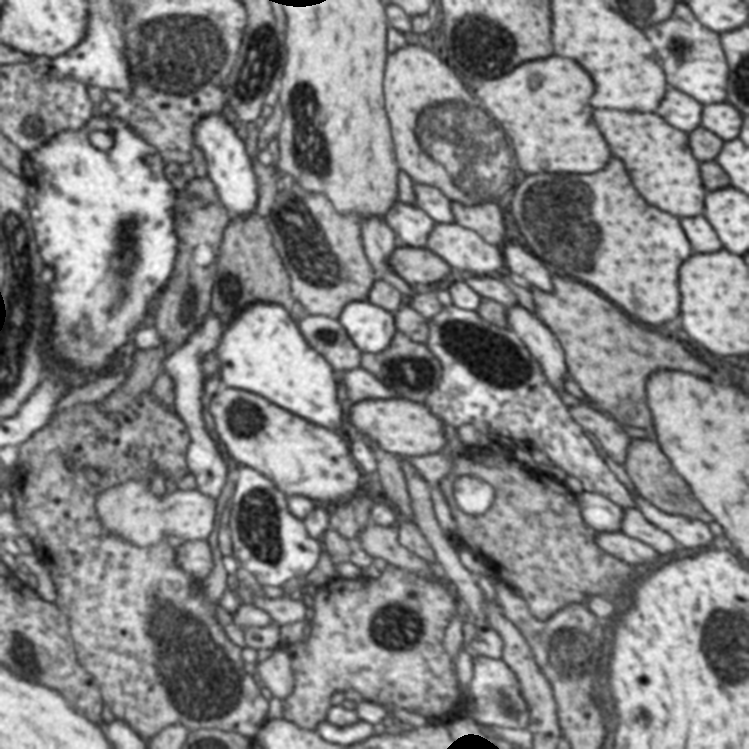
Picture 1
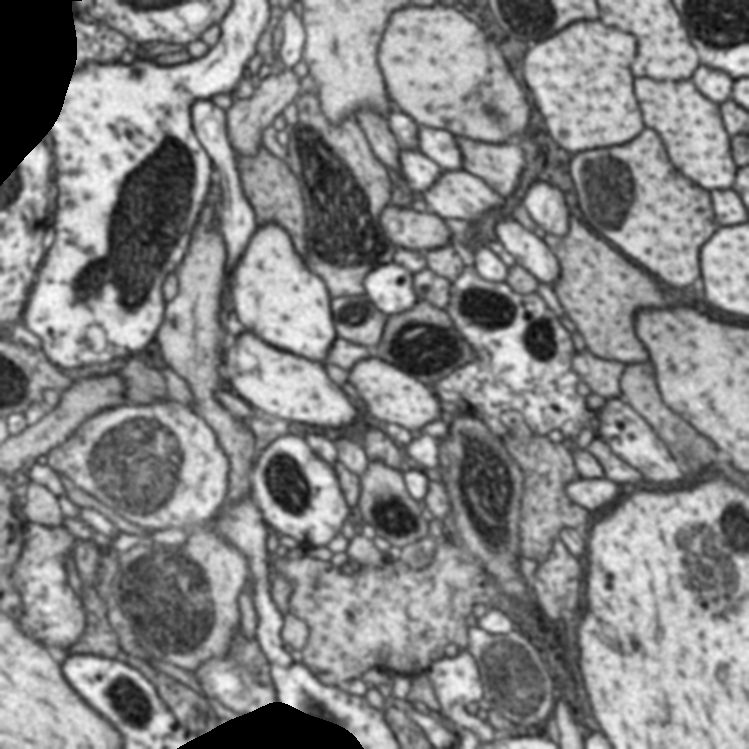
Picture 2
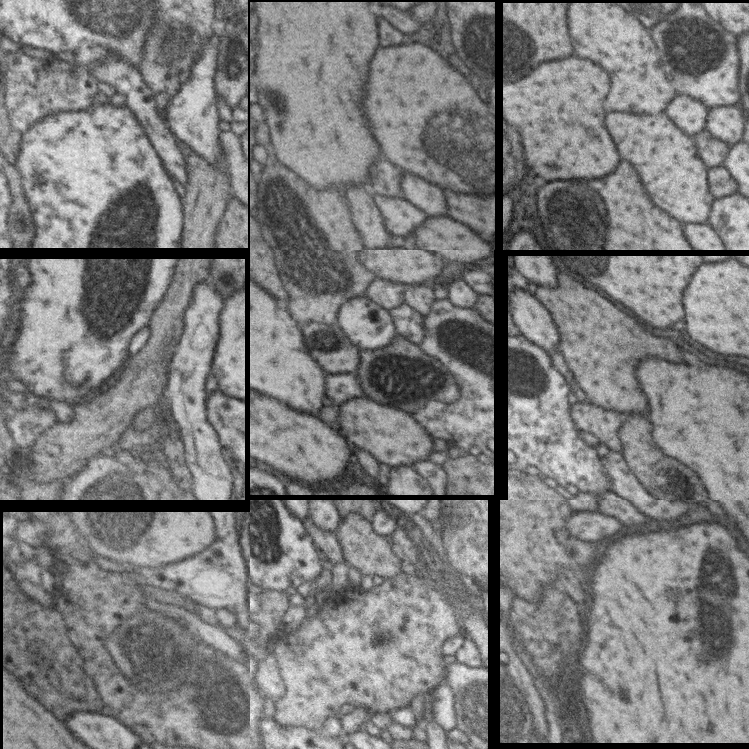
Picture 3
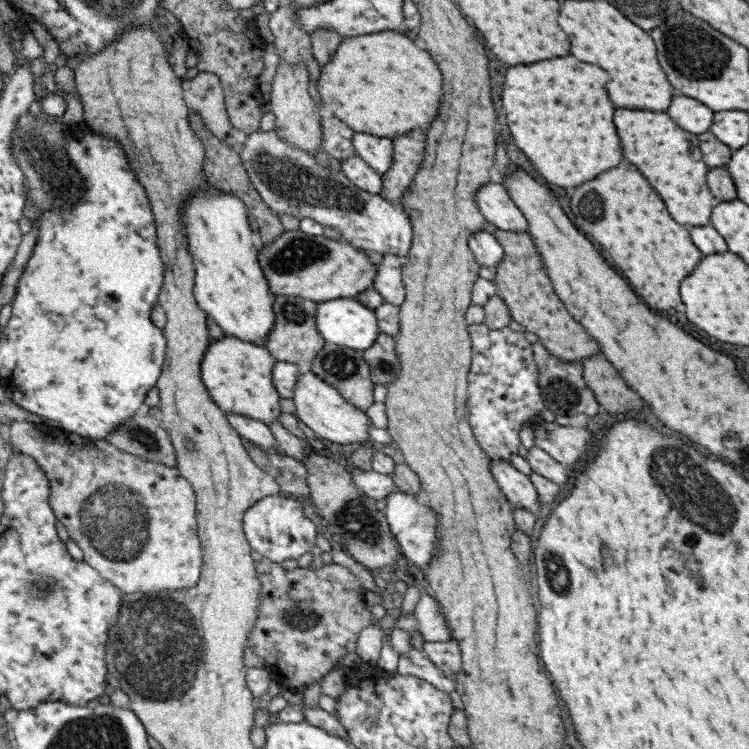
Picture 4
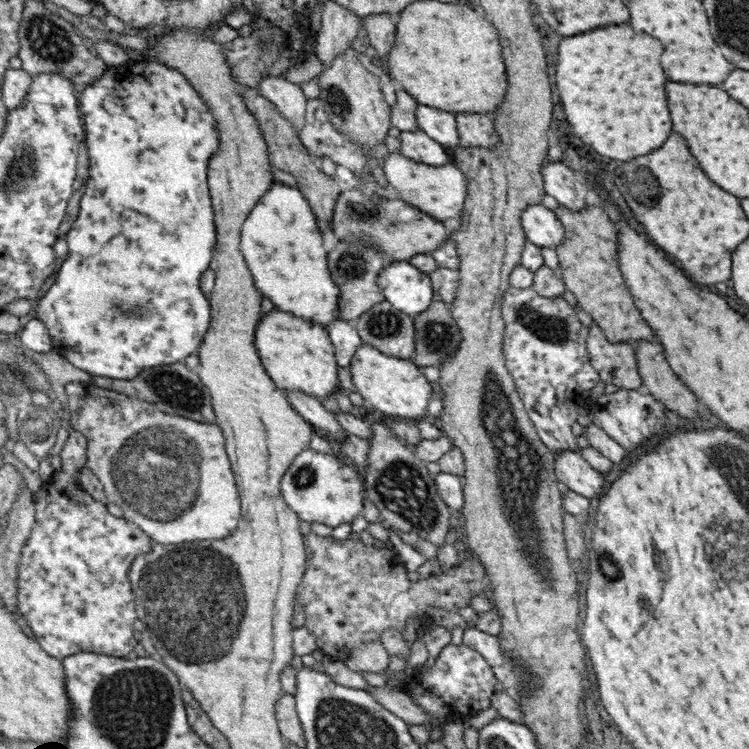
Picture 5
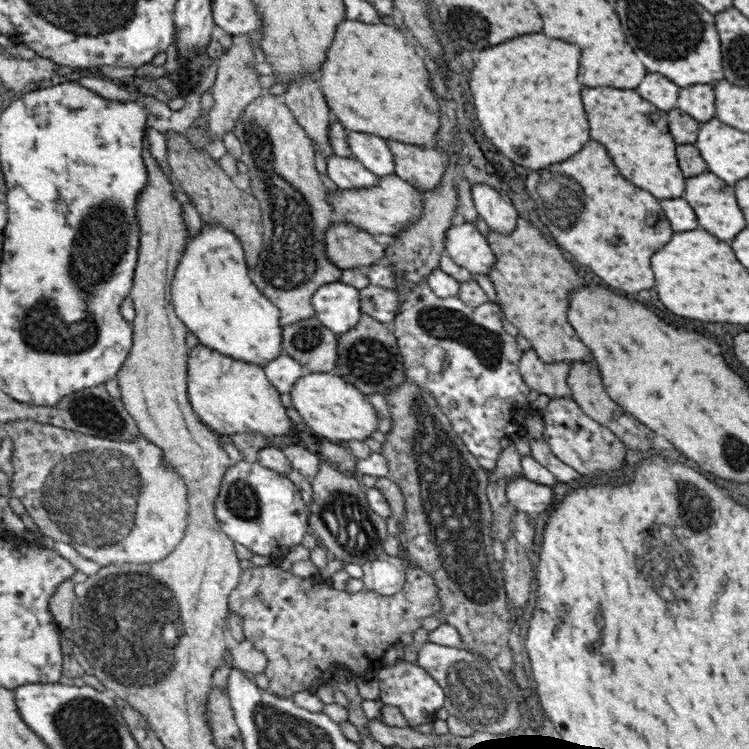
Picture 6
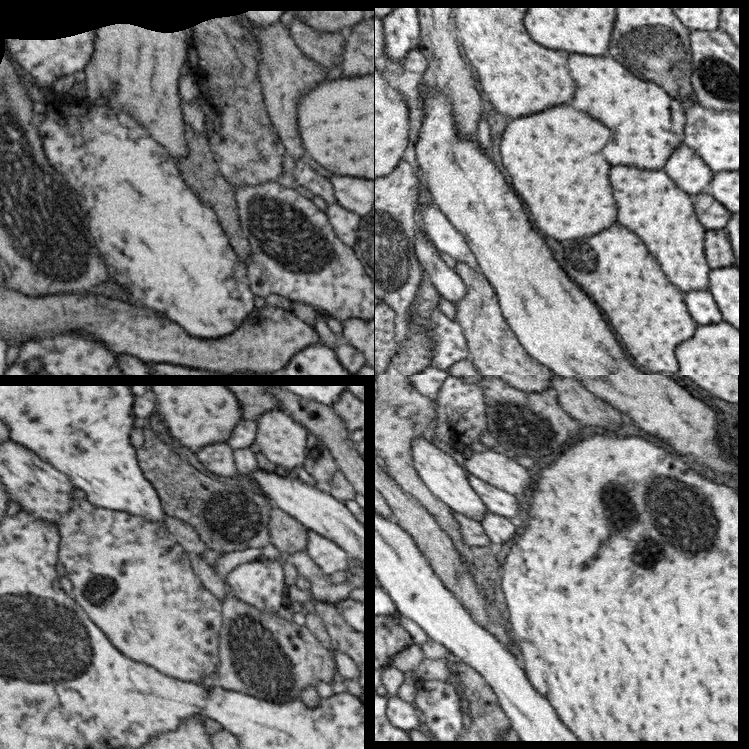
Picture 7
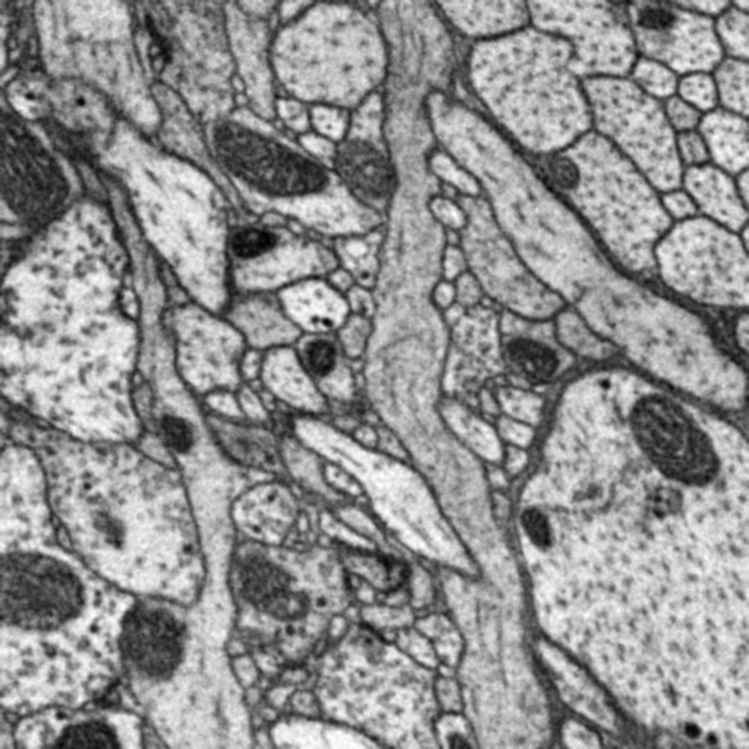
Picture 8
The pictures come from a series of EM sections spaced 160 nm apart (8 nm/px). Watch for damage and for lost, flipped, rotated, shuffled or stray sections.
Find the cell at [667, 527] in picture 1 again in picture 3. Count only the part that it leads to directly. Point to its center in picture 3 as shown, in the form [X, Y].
[652, 505]

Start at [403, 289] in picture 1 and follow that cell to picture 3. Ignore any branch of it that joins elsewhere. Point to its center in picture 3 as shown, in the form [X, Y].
[367, 219]

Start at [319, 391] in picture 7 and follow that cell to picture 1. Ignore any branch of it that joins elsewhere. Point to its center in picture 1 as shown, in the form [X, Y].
[373, 328]

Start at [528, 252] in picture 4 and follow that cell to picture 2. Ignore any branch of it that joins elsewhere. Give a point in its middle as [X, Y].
[599, 291]

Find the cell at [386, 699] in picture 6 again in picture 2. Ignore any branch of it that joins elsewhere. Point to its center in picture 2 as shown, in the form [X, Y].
[456, 680]

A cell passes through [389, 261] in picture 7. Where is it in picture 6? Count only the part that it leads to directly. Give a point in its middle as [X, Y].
[420, 166]

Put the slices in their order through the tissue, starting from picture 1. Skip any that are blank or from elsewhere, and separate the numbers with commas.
1, 3, 2, 6, 5, 4, 8, 7

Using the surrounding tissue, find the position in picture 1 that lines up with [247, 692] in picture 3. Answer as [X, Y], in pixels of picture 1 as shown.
[233, 671]

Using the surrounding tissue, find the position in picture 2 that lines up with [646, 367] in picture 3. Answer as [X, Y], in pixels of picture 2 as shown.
[661, 329]

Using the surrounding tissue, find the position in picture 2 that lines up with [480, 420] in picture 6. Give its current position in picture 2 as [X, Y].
[524, 406]

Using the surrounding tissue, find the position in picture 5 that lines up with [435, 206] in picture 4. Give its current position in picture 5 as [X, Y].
[487, 173]

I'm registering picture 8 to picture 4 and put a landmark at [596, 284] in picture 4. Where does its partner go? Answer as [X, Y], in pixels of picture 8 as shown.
[570, 253]

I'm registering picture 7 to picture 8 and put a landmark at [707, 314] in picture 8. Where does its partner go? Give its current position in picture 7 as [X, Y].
[728, 407]

